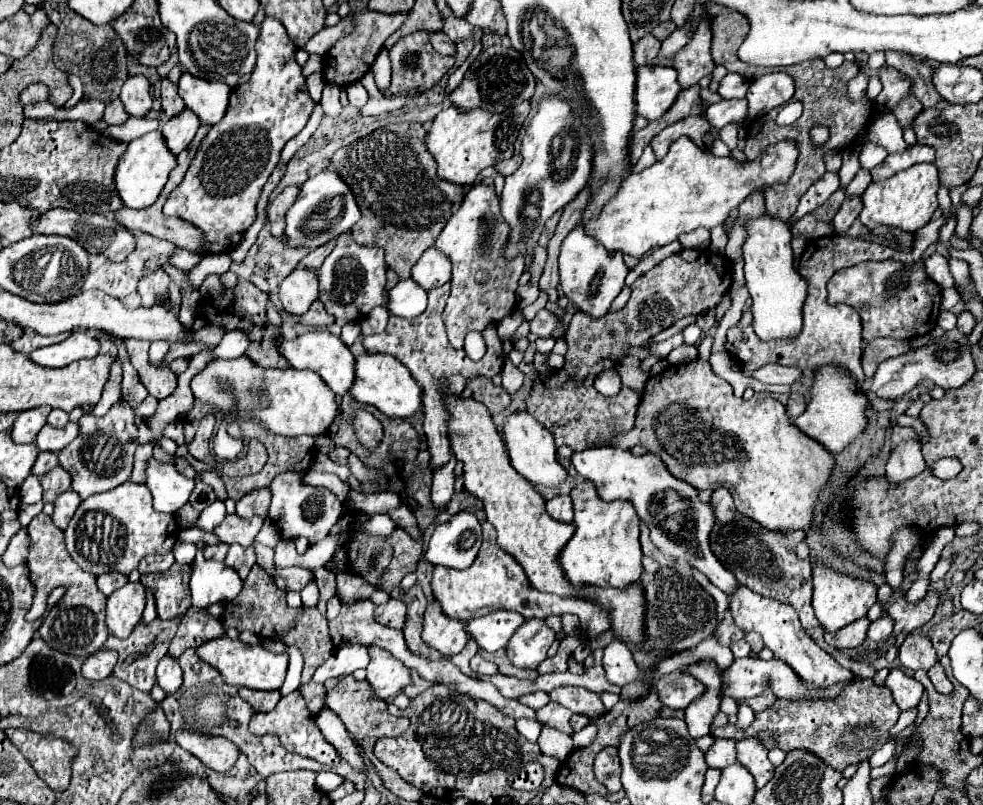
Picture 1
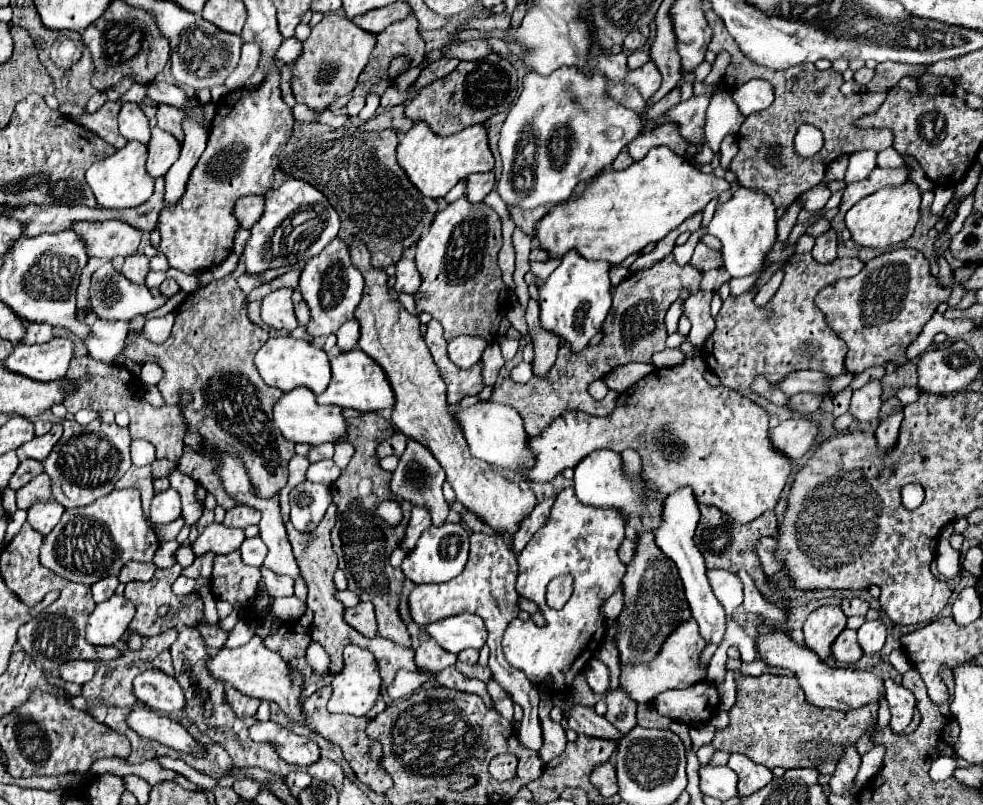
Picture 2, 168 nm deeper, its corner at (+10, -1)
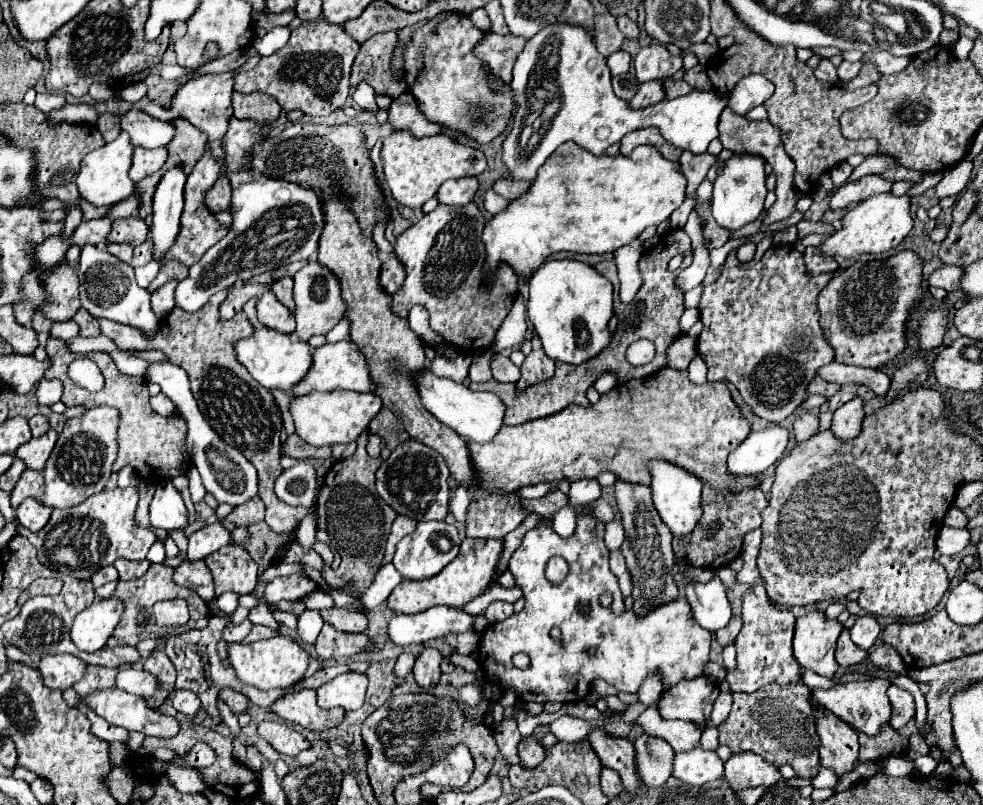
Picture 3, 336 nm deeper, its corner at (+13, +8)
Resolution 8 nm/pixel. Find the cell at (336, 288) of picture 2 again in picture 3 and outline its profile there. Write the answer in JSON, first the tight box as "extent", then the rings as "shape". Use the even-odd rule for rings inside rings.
{"extent":[294,260,344,342],"shape":[[[314,260],[294,274],[294,302],[294,318],[298,324],[296,334],[304,342],[316,334],[328,334],[342,320],[344,314],[344,300],[340,296],[338,280],[332,278],[332,272],[326,272],[326,268]]]}

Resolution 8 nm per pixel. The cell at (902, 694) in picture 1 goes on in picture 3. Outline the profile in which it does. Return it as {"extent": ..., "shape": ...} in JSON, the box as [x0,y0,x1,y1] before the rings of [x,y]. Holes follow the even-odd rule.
{"extent":[888,686,916,730],"shape":[[[890,686],[888,688],[888,698],[890,698],[890,704],[892,704],[892,722],[890,726],[894,730],[900,730],[908,724],[908,720],[914,718],[916,714],[916,704],[914,704],[914,698],[910,692],[906,690],[900,690],[898,686]]]}

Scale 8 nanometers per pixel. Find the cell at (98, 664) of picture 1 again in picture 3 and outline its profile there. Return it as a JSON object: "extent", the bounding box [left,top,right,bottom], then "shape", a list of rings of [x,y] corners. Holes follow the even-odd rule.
{"extent":[38,654,86,690],"shape":[[[46,654],[40,658],[38,672],[48,688],[66,690],[84,676],[86,664],[72,654]]]}

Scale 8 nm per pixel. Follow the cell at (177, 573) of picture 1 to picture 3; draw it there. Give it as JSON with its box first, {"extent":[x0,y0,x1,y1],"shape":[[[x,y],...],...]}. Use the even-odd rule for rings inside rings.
{"extent":[106,564,210,646],"shape":[[[150,564],[148,572],[142,576],[142,578],[136,578],[136,580],[120,580],[116,590],[114,590],[114,598],[122,600],[124,604],[124,614],[120,618],[120,624],[114,628],[114,634],[108,638],[108,644],[106,646],[136,646],[140,640],[144,638],[154,638],[154,640],[160,640],[164,636],[170,636],[170,632],[166,628],[160,628],[156,626],[154,622],[154,616],[152,616],[152,606],[154,602],[158,600],[172,600],[172,598],[182,598],[186,600],[188,604],[188,610],[190,610],[190,620],[186,624],[186,628],[182,628],[182,632],[186,630],[202,630],[208,626],[208,618],[210,618],[210,610],[208,610],[208,604],[204,600],[200,600],[200,596],[196,596],[196,592],[188,590],[188,588],[180,588],[178,584],[174,584],[172,580],[172,568],[164,566],[164,564]]]}

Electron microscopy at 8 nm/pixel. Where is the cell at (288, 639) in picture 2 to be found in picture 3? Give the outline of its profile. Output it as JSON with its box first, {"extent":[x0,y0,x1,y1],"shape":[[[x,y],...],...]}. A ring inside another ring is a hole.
{"extent":[242,626,276,644],"shape":[[[254,626],[252,632],[242,640],[242,644],[250,644],[250,642],[256,642],[256,640],[262,640],[262,638],[270,638],[272,634],[276,634],[276,632],[270,630],[268,626]]]}

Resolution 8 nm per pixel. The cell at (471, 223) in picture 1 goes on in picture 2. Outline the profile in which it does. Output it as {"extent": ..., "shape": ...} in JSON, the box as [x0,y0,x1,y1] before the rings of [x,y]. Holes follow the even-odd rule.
{"extent":[415,197,509,341],"shape":[[[467,197],[449,203],[447,209],[439,211],[429,233],[417,241],[417,255],[415,263],[423,277],[419,287],[421,293],[415,295],[417,311],[431,313],[445,329],[445,339],[451,341],[459,335],[475,335],[485,341],[497,339],[499,321],[509,311],[509,297],[507,287],[501,279],[501,269],[497,267],[497,253],[501,249],[501,219],[499,215],[485,203],[471,203]]]}

